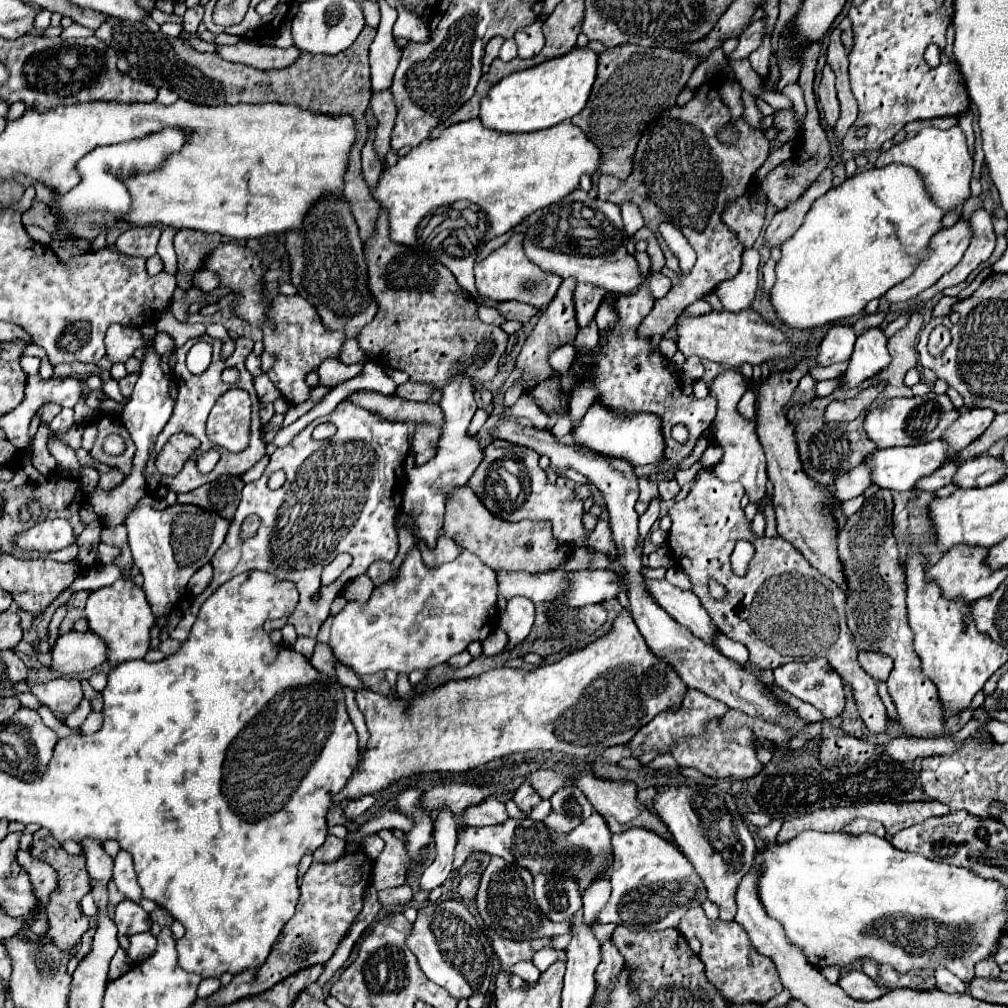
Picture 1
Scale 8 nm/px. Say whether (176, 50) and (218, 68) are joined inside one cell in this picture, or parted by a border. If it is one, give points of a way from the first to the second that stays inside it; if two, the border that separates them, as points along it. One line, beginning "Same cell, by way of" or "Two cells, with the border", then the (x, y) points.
Same cell, by way of (198, 64)

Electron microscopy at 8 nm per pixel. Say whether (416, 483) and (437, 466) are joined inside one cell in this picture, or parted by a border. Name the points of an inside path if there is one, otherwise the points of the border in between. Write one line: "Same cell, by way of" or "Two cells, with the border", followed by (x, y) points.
Same cell, by way of (426, 475)

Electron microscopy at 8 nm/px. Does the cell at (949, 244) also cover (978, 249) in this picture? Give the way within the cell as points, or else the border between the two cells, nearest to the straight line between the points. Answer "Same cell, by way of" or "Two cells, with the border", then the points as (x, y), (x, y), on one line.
Two cells, with the border (913, 302), (919, 294), (936, 285), (945, 274), (948, 274), (961, 261), (965, 250), (969, 247), (972, 235), (967, 220)

